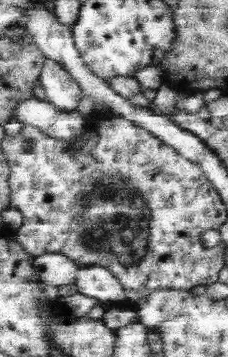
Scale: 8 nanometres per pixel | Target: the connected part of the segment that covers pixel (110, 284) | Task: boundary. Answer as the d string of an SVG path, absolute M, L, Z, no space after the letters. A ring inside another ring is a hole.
M96 264L80 266L77 271L75 285L78 292L87 295L88 297L92 297L92 299L102 301L104 306L107 306L106 301L127 301L127 297L120 280L116 275L114 275L114 273L112 273L112 271L108 270L108 268L104 266Z

